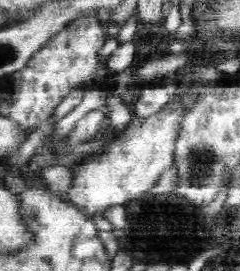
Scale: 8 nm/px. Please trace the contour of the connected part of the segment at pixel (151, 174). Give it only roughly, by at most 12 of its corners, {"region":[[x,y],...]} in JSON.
{"region":[[186,110],[134,118],[74,170],[84,215],[148,192],[173,164]]}

